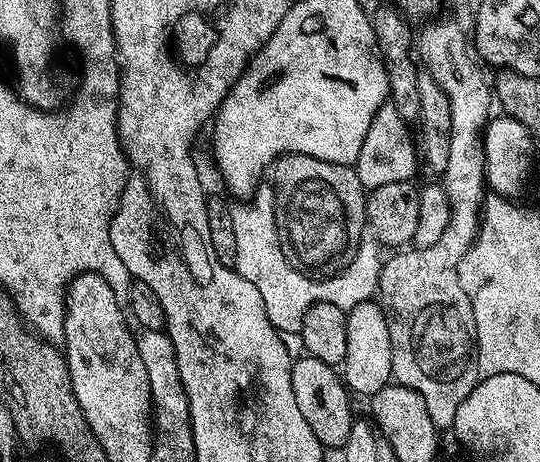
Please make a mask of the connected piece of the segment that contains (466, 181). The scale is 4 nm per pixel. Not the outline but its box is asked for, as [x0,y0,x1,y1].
[376,17,492,431]

